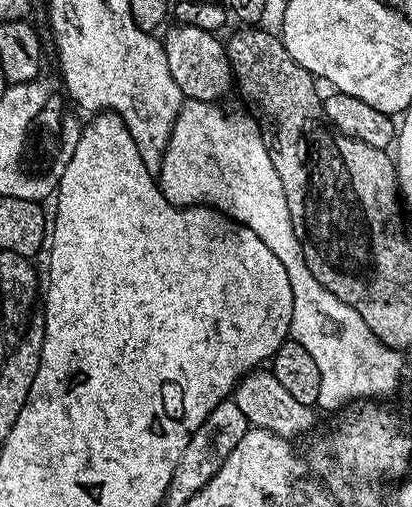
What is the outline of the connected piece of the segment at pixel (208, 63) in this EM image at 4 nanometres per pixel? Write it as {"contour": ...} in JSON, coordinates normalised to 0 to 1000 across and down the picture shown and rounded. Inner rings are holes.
{"contour":[[[422,47],[396,69],[396,97],[413,146],[434,172],[437,185],[456,197],[512,203],[527,197],[566,164],[561,124],[551,112],[549,87],[536,73],[483,53]]]}

